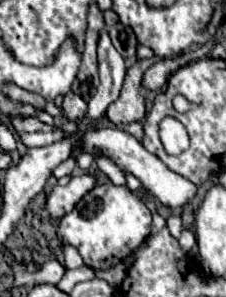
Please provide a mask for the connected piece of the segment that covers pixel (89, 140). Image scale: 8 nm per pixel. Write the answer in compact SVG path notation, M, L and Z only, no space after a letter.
M89 129L83 131L83 135L79 137L79 145L73 147L71 155L79 157L81 153L89 153L89 155L105 155L109 157L123 173L135 175L163 205L171 207L171 209L179 209L183 205L187 205L195 193L197 193L197 185L191 183L189 179L185 179L183 175L171 171L157 155L149 153L133 135L129 135L125 129Z

